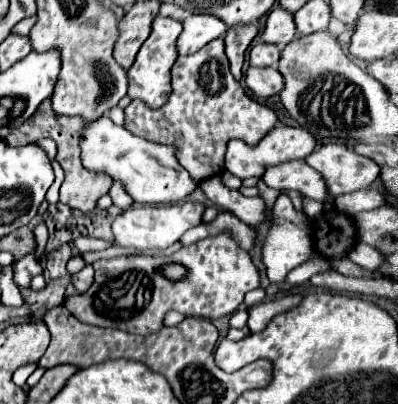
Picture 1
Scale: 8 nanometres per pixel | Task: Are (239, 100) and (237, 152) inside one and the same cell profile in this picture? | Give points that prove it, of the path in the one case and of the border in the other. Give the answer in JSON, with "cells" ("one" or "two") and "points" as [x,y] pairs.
{"cells":"two","points":[[225,171],[225,153],[230,140],[240,139],[251,145],[257,144],[280,123]]}

